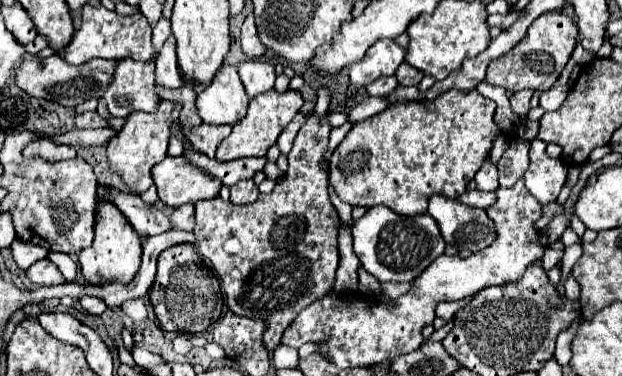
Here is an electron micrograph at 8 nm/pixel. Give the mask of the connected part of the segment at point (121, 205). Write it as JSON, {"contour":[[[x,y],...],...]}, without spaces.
{"contour":[[[110,190],[108,198],[118,206],[118,210],[128,218],[128,222],[134,226],[134,230],[140,236],[154,236],[172,230],[170,218],[156,210],[154,206],[148,206],[140,200],[140,196],[124,194],[120,190]]]}

